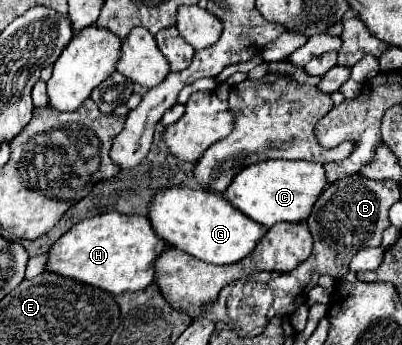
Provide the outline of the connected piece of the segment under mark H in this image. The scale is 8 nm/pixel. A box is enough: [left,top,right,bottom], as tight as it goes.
[46,212,168,294]

